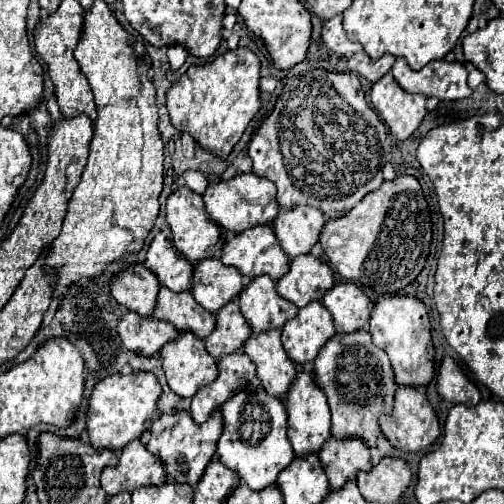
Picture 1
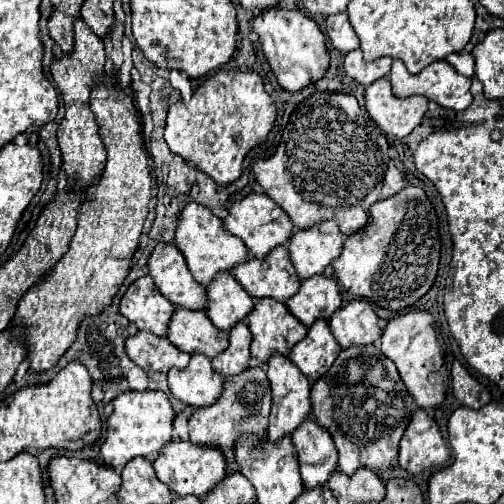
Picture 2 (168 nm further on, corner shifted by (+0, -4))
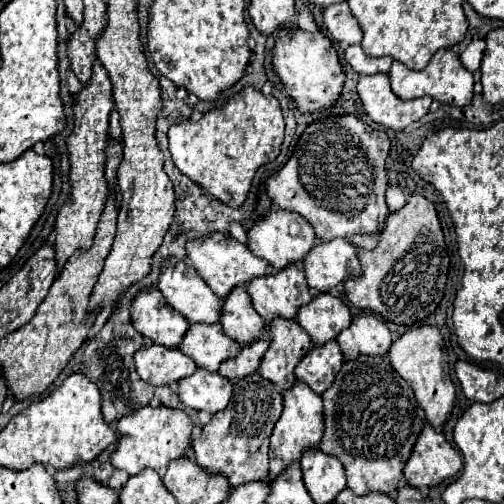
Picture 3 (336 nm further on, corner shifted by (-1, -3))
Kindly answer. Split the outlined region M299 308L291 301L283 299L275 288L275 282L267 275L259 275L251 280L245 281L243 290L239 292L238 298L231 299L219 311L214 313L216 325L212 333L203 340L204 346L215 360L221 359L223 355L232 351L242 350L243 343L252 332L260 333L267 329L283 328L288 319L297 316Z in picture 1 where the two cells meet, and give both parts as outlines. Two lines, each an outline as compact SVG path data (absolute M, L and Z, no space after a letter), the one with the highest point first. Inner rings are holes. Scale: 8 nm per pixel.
M267 275L245 281L238 302L245 320L255 333L283 328L284 323L294 319L299 311L296 305L277 293L275 282Z
M238 298L231 299L214 313L216 325L203 340L204 346L215 360L232 351L242 350L243 343L251 336L251 325L239 308Z

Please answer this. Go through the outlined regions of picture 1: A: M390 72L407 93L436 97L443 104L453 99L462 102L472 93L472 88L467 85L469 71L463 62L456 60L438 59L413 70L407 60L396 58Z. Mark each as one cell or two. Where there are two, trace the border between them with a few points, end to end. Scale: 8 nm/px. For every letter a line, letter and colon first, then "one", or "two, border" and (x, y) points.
A: one

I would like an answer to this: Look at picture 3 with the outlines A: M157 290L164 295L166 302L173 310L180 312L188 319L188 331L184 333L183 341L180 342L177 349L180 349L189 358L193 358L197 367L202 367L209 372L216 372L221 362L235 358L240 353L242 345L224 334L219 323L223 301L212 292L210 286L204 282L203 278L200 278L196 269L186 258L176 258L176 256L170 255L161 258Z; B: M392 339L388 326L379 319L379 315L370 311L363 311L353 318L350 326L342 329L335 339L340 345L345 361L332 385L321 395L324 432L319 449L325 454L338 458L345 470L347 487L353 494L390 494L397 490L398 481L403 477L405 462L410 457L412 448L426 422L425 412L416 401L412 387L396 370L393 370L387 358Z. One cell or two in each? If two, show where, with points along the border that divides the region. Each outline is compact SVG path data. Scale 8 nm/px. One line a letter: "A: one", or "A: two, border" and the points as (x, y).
A: two, border (218, 322), (204, 324), (195, 321), (189, 323)
B: two, border (386, 355), (362, 353), (356, 357), (345, 359)

